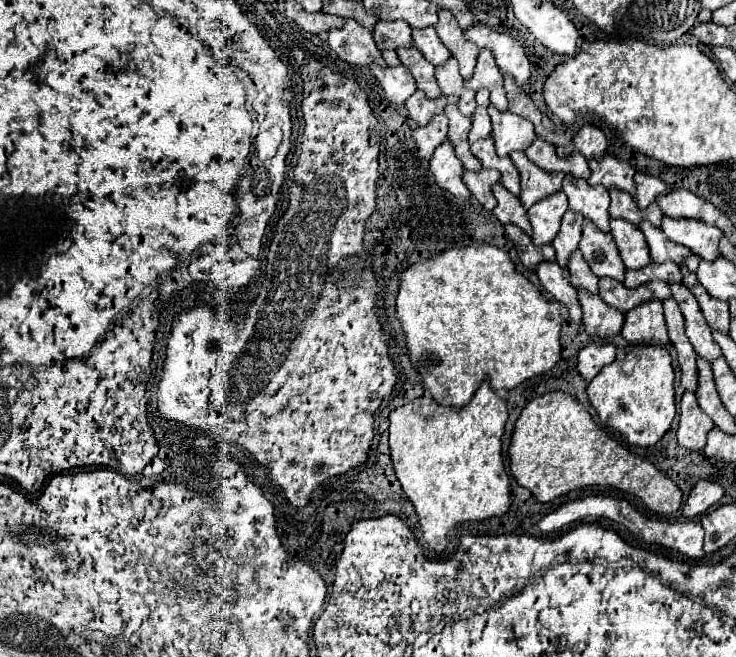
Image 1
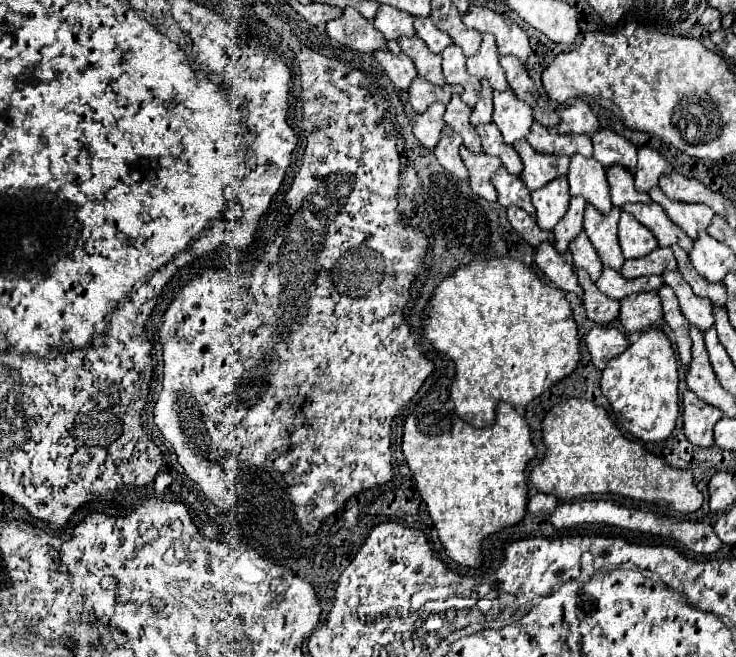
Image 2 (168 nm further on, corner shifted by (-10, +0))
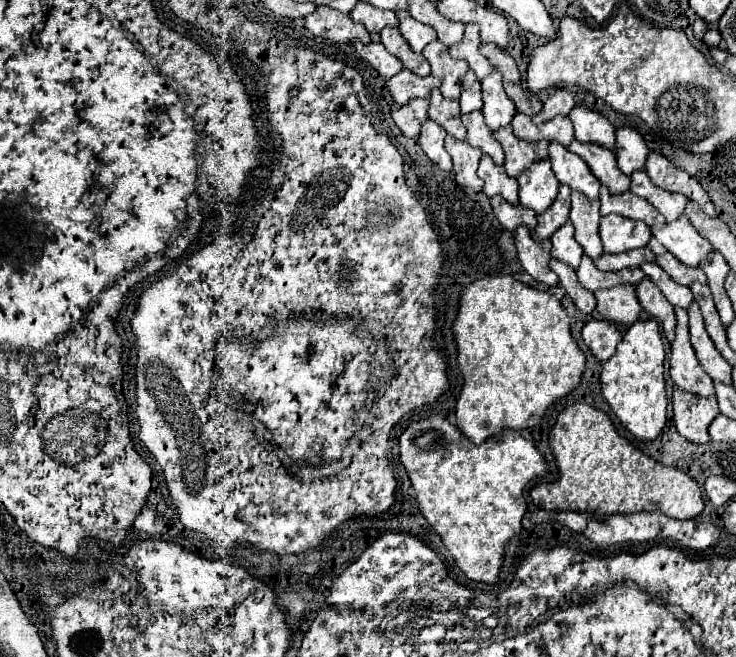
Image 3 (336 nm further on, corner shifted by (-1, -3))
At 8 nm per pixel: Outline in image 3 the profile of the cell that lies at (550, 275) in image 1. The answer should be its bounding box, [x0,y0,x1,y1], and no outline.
[514,225,558,285]

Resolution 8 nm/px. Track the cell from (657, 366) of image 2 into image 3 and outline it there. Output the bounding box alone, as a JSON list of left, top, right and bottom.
[600,319,666,439]

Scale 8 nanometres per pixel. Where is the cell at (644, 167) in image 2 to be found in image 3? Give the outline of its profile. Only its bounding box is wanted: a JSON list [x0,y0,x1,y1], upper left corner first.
[616,127,648,175]

